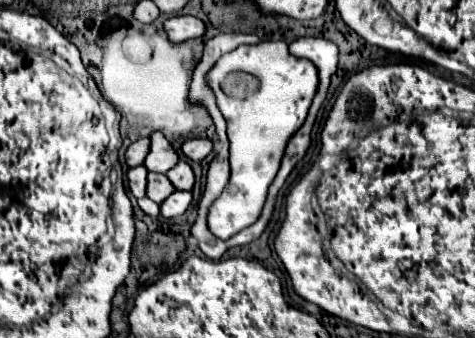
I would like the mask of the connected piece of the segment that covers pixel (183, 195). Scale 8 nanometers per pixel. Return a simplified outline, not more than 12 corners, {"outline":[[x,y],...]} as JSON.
{"outline":[[174,191],[162,217],[180,217],[192,203],[192,191]]}

